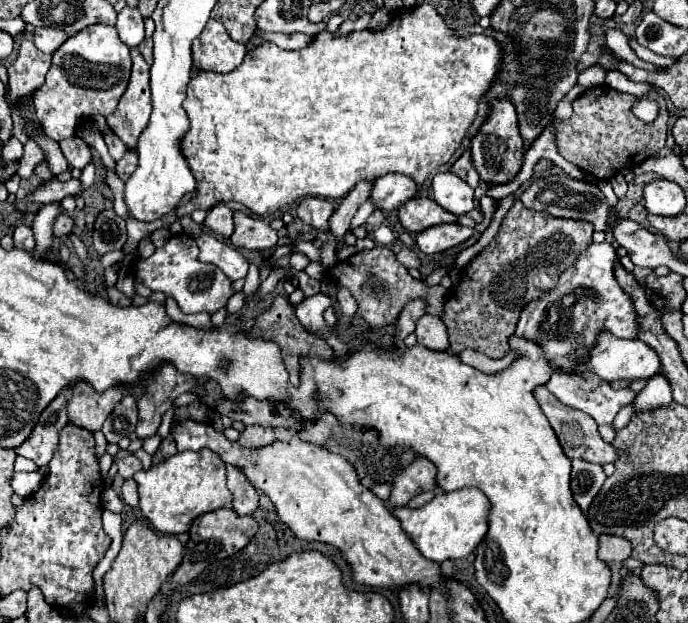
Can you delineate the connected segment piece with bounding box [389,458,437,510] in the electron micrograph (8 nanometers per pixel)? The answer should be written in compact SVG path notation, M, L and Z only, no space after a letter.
M417 458L413 460L401 474L397 474L397 478L393 480L393 488L391 488L391 496L389 496L389 508L403 508L407 506L407 502L415 496L421 494L425 490L435 490L435 466L425 460L425 458Z

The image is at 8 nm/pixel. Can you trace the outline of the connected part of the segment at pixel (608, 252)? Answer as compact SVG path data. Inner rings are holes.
M607 242L595 244L577 256L577 262L561 274L557 286L545 292L537 302L529 302L521 310L517 322L517 334L537 342L545 356L563 368L573 368L589 348L593 348L601 328L607 328L619 338L637 338L635 310L631 298L619 288L615 276L615 248Z

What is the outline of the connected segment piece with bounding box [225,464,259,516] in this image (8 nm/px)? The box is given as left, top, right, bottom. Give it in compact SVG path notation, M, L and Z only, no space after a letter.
M229 464L225 466L227 466L227 486L229 492L233 494L233 510L237 512L237 516L253 514L259 504L259 492L251 486L251 482L245 478L241 470Z

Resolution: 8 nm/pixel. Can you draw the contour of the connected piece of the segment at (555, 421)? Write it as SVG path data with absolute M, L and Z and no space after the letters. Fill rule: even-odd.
M539 386L535 396L537 396L537 402L539 402L543 414L551 422L551 426L553 426L557 438L559 438L559 444L561 444L563 452L571 460L573 458L581 458L581 460L587 460L587 462L605 464L605 462L615 462L619 458L619 454L613 450L613 446L601 440L601 436L597 432L597 424L593 422L593 418L589 418L589 414L579 412L579 410L573 410L569 406L563 406L563 402L557 402L557 398L545 386Z

